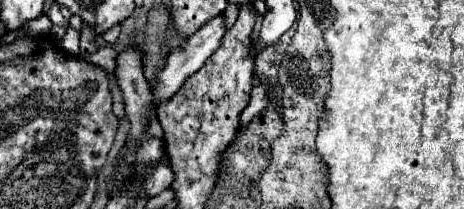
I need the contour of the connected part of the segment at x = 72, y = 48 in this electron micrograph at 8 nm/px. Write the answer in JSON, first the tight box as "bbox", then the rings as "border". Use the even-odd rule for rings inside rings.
{"bbox":[62,27,80,55],"border":[[[68,27],[66,34],[62,40],[62,49],[72,55],[77,55],[80,53],[80,33]]]}

